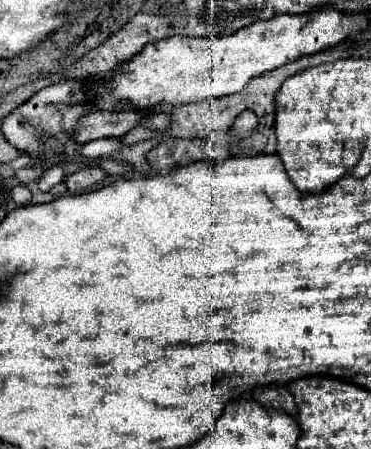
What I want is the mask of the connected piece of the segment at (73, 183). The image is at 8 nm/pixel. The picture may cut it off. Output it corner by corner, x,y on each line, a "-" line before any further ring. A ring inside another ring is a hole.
86,167
86,169
76,171
70,177
66,177
66,185
72,193
80,193
80,191
92,189
94,185
102,183
104,177
106,177
106,173
100,167

